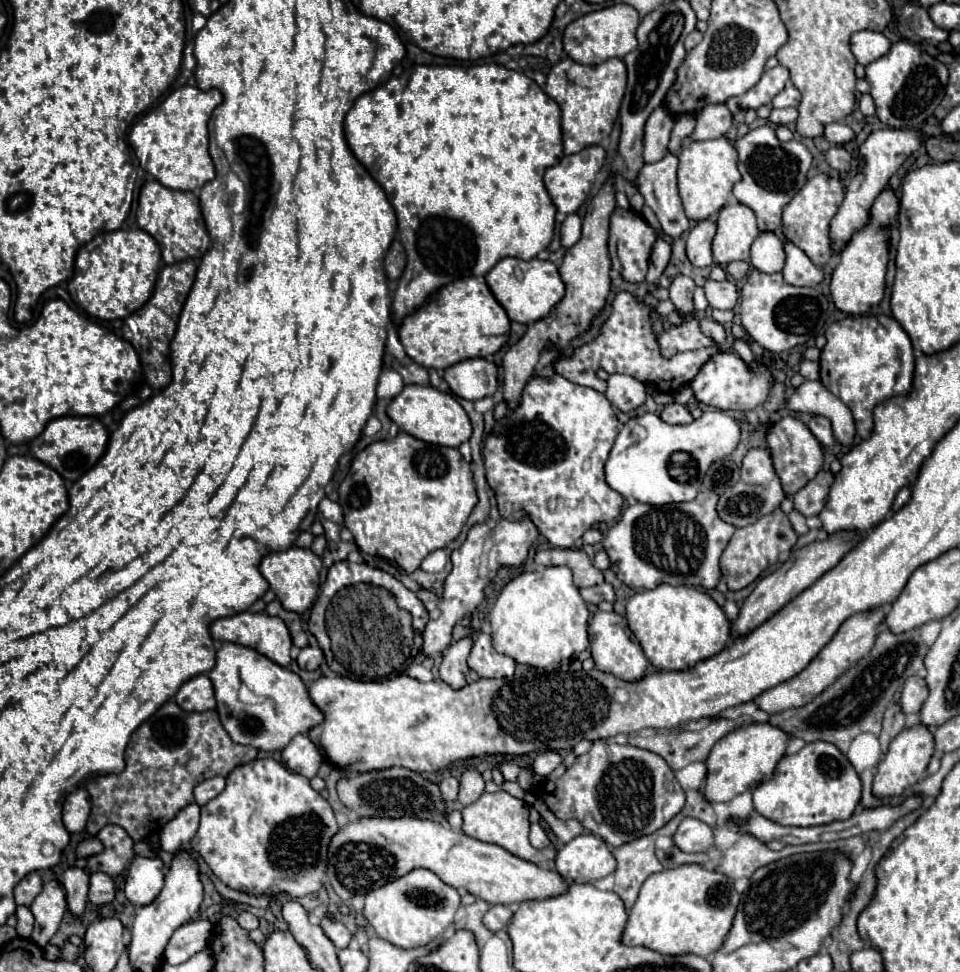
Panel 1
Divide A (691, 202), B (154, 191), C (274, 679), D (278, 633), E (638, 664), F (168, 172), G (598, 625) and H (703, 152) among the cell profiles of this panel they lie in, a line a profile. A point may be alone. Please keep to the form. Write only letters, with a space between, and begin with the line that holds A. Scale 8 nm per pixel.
A H
B
C
D
E G
F

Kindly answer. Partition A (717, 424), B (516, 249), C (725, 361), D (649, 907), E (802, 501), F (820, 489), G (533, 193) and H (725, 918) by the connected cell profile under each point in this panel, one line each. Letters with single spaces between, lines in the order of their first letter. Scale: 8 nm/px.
A
B G
C
D H
E F

